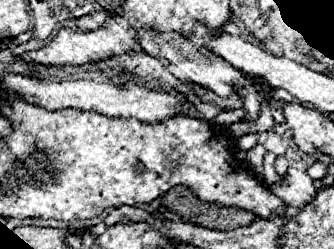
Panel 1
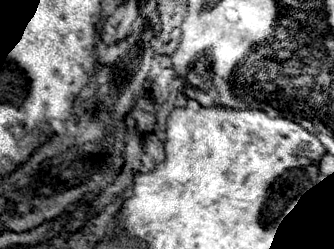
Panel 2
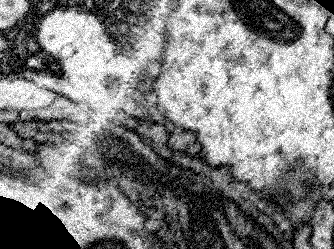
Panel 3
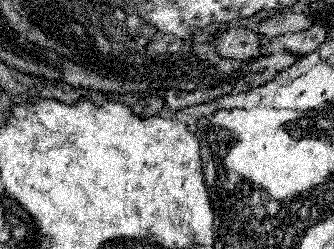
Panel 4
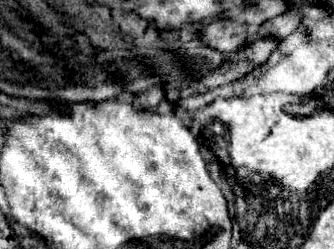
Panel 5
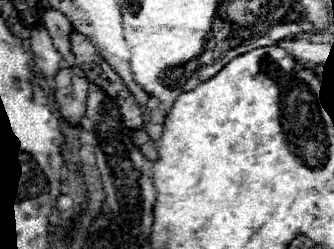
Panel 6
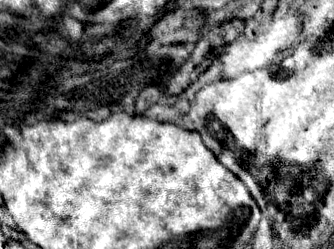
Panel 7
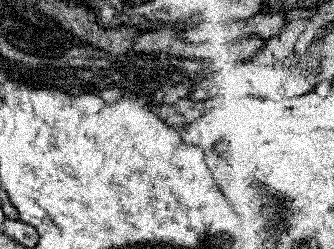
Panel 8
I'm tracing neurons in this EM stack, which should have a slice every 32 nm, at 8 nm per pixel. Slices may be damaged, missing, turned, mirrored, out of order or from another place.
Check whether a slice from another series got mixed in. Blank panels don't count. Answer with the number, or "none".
1

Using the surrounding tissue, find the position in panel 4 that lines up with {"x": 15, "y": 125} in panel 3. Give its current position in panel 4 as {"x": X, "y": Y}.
{"x": 301, "y": 57}

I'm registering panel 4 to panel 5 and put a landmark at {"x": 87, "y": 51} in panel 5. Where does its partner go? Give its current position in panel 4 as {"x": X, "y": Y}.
{"x": 98, "y": 46}

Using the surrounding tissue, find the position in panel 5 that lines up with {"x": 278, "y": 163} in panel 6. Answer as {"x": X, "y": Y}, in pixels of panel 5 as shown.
{"x": 114, "y": 227}

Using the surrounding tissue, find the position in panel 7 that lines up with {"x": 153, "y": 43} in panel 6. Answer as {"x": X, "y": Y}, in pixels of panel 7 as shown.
{"x": 246, "y": 99}

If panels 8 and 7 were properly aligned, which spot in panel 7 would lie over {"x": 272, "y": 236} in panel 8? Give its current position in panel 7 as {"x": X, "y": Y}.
{"x": 304, "y": 207}

